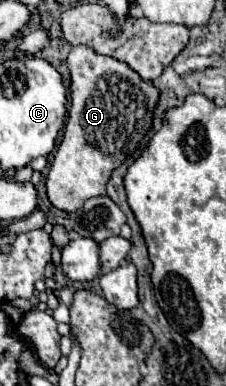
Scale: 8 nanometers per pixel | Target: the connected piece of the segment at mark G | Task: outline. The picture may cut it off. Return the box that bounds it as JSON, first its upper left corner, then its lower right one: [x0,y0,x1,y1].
[45,45,159,213]

